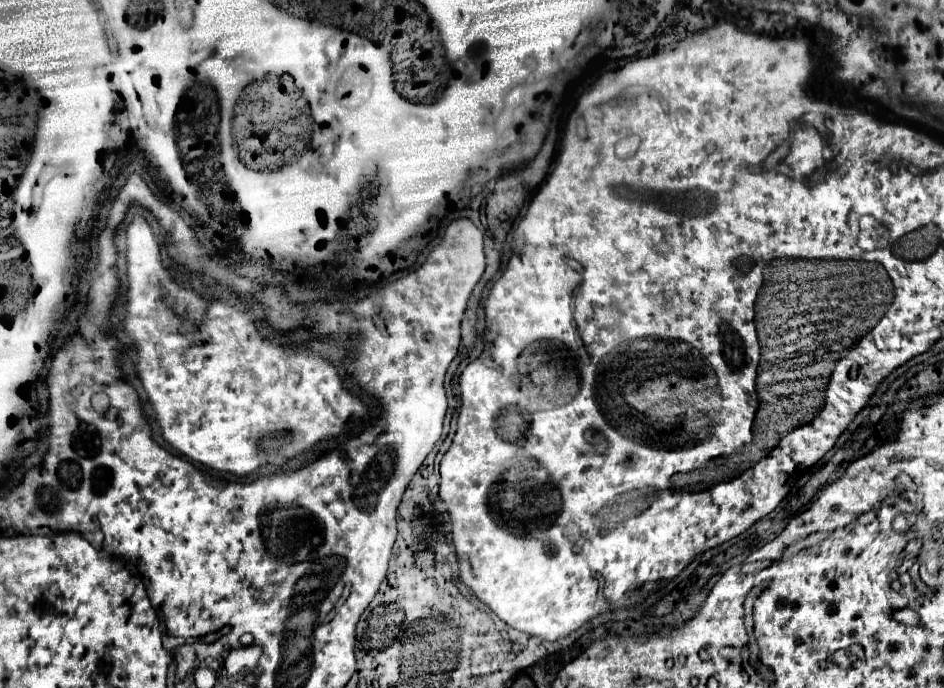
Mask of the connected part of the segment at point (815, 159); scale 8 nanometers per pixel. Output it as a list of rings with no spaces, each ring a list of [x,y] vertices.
[[[802,127],[794,133],[792,149],[784,163],[790,165],[796,175],[810,175],[816,167],[822,165],[822,147],[824,141],[820,139],[818,131],[814,127]]]

